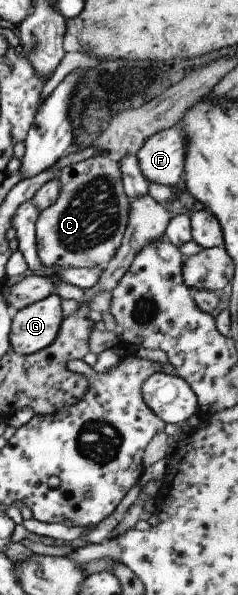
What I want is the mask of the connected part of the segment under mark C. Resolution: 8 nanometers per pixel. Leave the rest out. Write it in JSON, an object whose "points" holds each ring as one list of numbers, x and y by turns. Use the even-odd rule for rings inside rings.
{"points":[[96,154,65,166,57,174,60,190,56,200,38,213,35,228,36,256,44,268,105,267,120,243,128,216,129,198,124,194,116,157]]}

